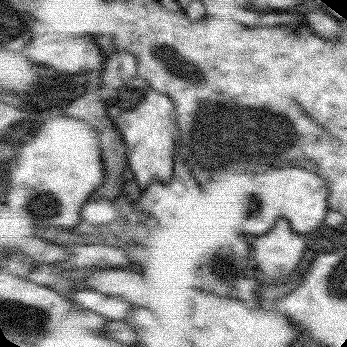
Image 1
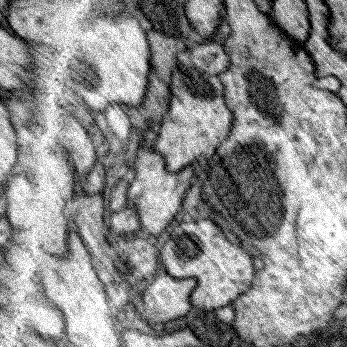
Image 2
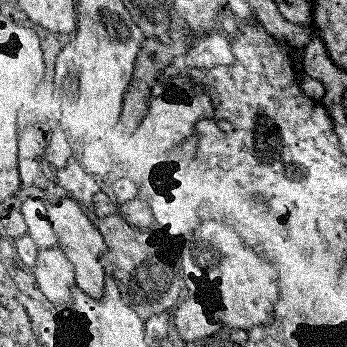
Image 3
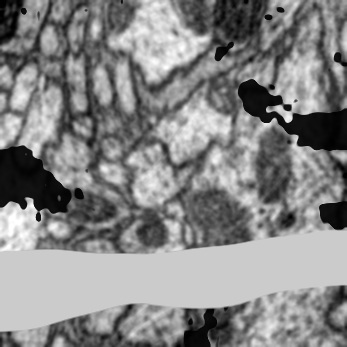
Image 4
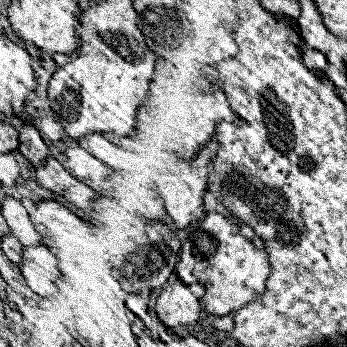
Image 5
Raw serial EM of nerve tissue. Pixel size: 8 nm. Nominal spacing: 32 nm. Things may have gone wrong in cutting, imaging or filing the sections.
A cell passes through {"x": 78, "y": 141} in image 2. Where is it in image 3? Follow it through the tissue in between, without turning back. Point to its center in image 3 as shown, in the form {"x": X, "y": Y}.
{"x": 72, "y": 177}

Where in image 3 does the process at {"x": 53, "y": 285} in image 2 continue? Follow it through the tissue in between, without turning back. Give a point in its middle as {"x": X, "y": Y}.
{"x": 117, "y": 332}

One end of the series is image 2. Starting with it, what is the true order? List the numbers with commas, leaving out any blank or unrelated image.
2, 1, 4, 5, 3

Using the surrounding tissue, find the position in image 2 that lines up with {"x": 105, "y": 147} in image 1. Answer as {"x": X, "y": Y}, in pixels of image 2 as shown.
{"x": 154, "y": 92}

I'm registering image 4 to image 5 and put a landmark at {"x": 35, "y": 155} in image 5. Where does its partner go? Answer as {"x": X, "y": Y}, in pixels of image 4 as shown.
{"x": 75, "y": 45}

